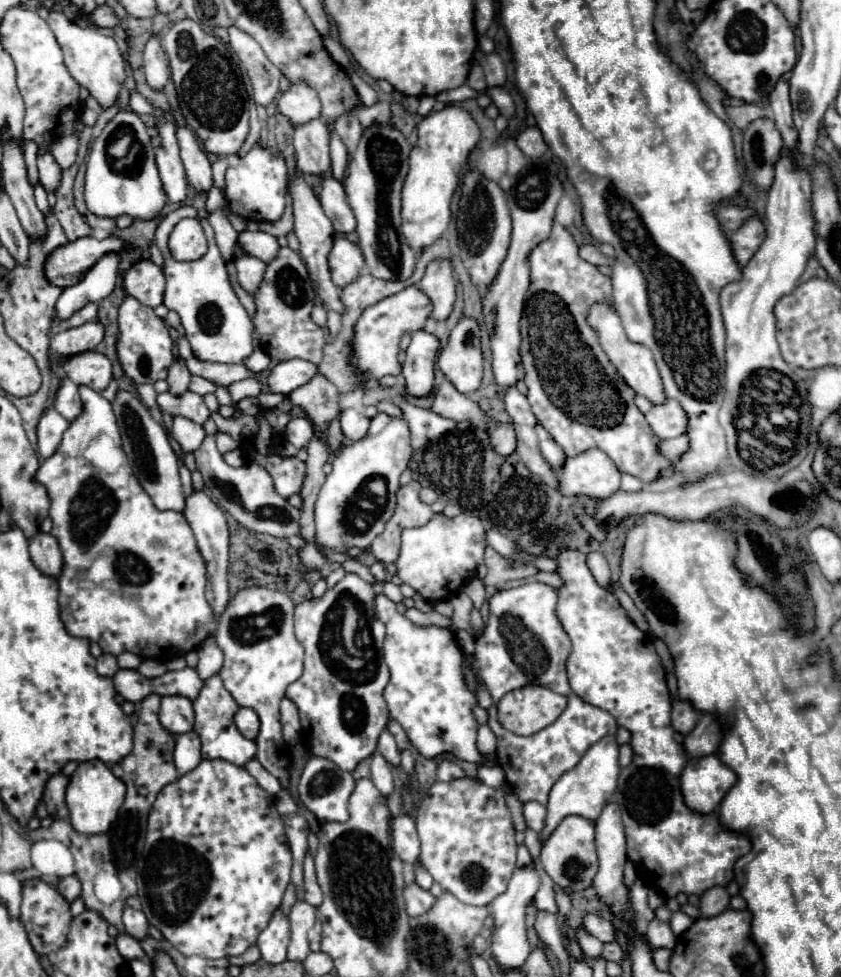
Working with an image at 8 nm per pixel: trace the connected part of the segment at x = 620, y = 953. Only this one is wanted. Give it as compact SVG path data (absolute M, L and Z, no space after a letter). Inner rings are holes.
M607 943L605 947L603 947L603 957L607 959L607 961L621 961L623 957L625 957L625 951L623 951L623 947L619 945L619 943Z

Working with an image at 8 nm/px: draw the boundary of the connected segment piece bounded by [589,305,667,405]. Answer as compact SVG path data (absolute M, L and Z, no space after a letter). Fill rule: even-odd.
M593 305L589 311L589 325L599 333L599 341L603 351L607 353L607 357L611 359L611 363L615 365L615 369L619 371L619 375L625 379L625 383L637 393L647 397L653 405L661 405L667 401L665 391L663 391L663 383L657 371L657 365L653 361L653 353L641 345L641 343L633 343L627 339L625 329L621 325L621 319L617 315L617 311L611 305Z

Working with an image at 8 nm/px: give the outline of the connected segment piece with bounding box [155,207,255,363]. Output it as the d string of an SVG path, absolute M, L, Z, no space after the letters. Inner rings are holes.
M179 207L177 211L165 215L161 219L161 223L157 227L157 235L155 235L155 243L165 257L167 289L165 289L163 305L167 309L175 309L179 313L183 329L185 329L185 337L189 339L193 355L199 361L243 363L255 349L253 347L253 323L229 283L225 261L217 249L215 239L209 237L209 251L197 261L179 263L171 257L167 241L169 241L171 229L183 217L197 217L197 209L195 207Z

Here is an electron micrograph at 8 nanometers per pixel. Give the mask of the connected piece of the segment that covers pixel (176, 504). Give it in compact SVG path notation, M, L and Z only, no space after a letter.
M127 391L117 393L113 401L113 411L121 429L121 441L123 441L123 449L127 453L129 465L133 469L133 475L145 489L145 493L151 497L151 501L159 511L167 511L167 509L183 511L185 497L183 497L183 487L179 477L179 465L177 465L175 453L171 451L169 439L165 437L163 427L151 419L151 413L141 403L141 399L137 399Z

